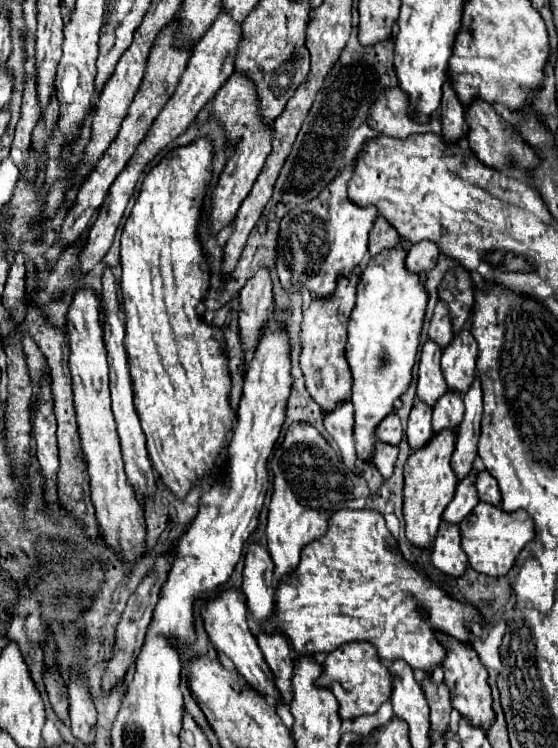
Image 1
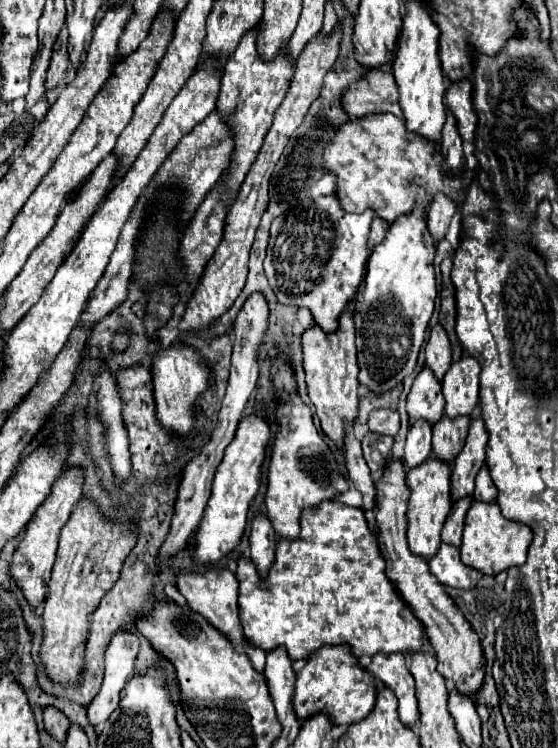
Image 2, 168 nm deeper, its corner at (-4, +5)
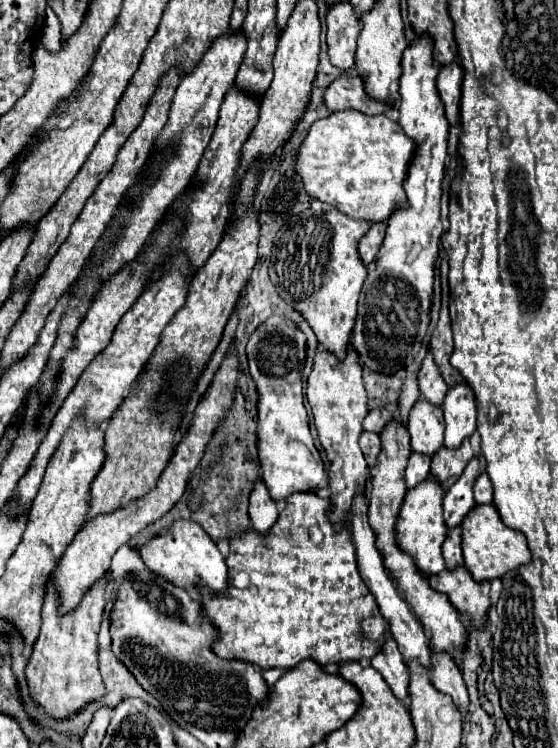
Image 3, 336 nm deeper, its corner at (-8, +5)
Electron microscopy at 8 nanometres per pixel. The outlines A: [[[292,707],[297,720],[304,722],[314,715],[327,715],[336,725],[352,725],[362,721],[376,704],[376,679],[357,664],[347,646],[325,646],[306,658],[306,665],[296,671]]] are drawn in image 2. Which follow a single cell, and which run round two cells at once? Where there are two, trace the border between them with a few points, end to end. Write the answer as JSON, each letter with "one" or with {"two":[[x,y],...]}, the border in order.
{"A":"one"}

